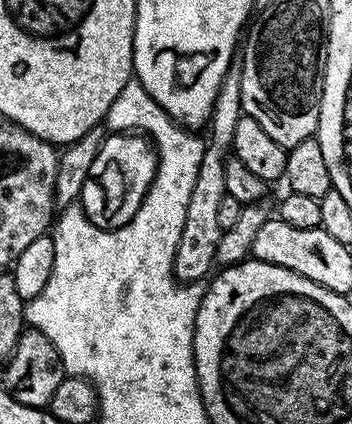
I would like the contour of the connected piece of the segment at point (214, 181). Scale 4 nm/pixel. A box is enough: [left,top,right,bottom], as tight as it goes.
[172,58,243,284]

